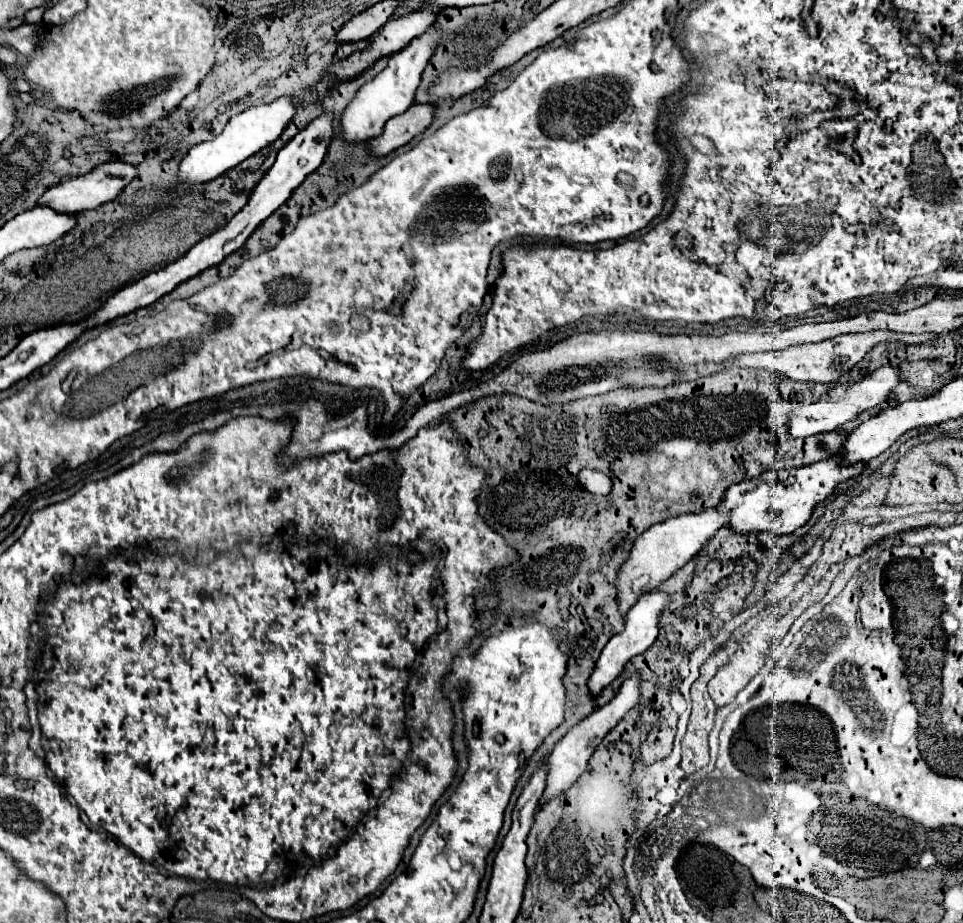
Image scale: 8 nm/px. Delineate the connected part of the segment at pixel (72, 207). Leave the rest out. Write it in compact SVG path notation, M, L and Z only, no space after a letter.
M108 162L108 164L94 168L92 172L84 174L84 176L78 176L78 178L50 186L42 194L42 200L38 200L38 204L46 204L46 206L50 206L50 208L54 208L56 212L62 212L62 214L78 214L78 212L84 212L84 210L92 210L100 204L114 200L134 176L136 176L134 166L124 164L124 162Z

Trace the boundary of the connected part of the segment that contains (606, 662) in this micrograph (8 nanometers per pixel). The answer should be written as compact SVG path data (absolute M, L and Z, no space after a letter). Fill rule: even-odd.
M652 590L652 592L644 594L644 596L628 610L626 620L624 620L624 626L626 626L626 628L624 628L620 634L612 636L610 642L604 646L602 656L598 658L596 668L594 668L594 672L592 672L590 680L588 680L588 688L590 688L592 694L598 694L604 686L608 686L608 684L624 670L624 664L626 664L630 658L634 658L634 656L646 652L646 650L654 644L654 640L658 638L658 632L660 632L660 626L658 626L658 624L660 624L660 618L662 618L662 614L664 614L664 610L668 608L670 602L672 602L672 596L670 596L670 594L666 594L666 592L662 592L662 590Z

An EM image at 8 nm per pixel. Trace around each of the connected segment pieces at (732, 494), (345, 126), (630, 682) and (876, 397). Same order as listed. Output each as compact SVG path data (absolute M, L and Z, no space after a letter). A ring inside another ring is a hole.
M842 452L830 456L828 460L814 462L790 470L768 470L752 480L742 484L732 484L722 502L718 504L720 512L730 516L730 526L738 532L772 532L772 534L792 534L796 528L804 526L814 508L824 502L840 482L856 478L862 474L866 462L860 464L842 464Z
M442 28L434 30L434 42L430 40L428 44L428 34L424 32L422 36L414 38L414 46L406 46L402 52L396 52L390 56L388 66L382 74L378 74L370 84L364 84L356 98L346 106L344 114L342 114L342 134L348 142L362 142L366 144L370 138L376 138L384 124L392 118L398 116L402 112L406 112L412 104L414 104L414 92L420 84L420 74L424 72L430 56L434 54L434 50L438 48L438 44L442 42L442 36L446 36L446 32Z
M634 672L630 678L624 680L620 692L606 704L602 706L600 710L594 710L588 718L584 718L582 722L578 722L552 750L548 762L550 762L550 772L548 772L548 778L546 778L546 792L540 800L540 804L544 804L546 800L554 798L558 792L564 792L566 788L570 788L570 784L574 784L578 780L578 776L586 770L588 766L588 760L590 756L594 754L596 746L602 742L602 738L614 728L620 724L620 720L638 704L640 700L640 672Z
M886 366L886 368L878 368L872 374L868 374L862 382L850 382L846 388L846 394L840 390L836 392L838 386L834 386L834 390L828 390L816 404L810 406L802 406L796 412L790 414L790 434L794 438L804 438L804 436L812 436L818 432L830 432L838 426L842 426L848 420L858 418L864 410L870 410L874 406L886 404L890 392L902 382L902 370L896 366Z

